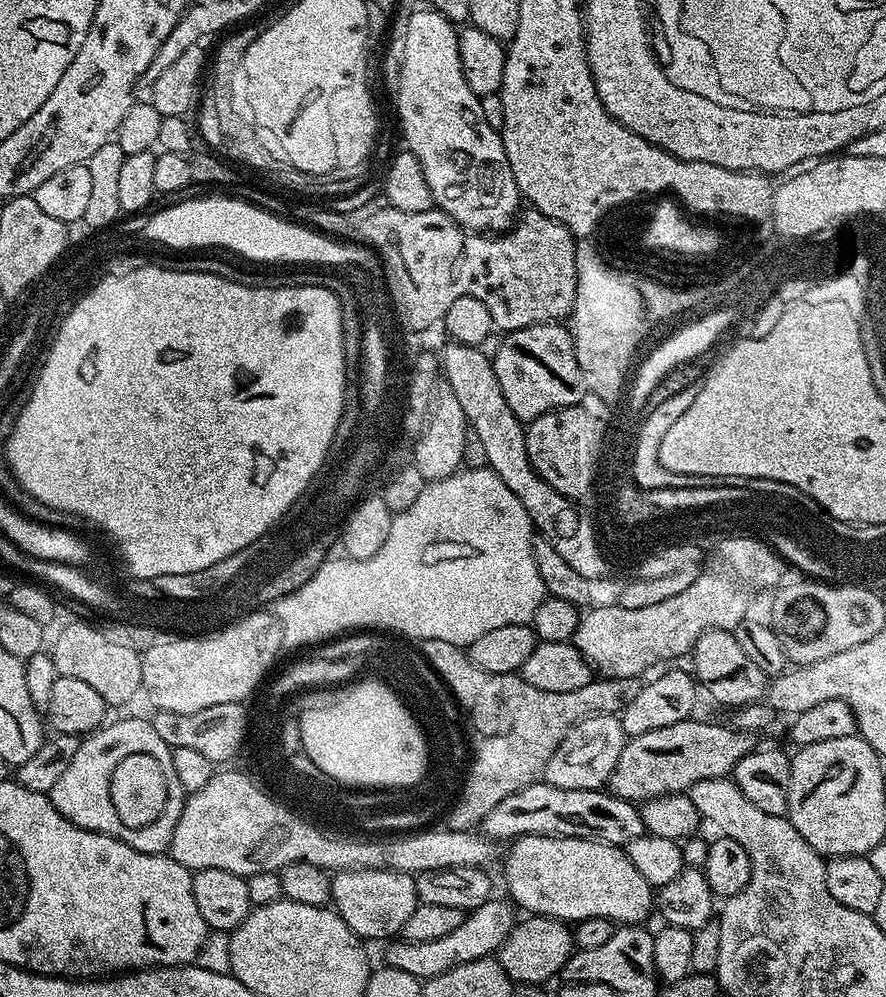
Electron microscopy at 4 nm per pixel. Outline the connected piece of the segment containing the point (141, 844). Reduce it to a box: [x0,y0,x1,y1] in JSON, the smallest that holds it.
[50,719,186,854]

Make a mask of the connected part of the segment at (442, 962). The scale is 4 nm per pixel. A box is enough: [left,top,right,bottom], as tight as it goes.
[383,898,514,981]

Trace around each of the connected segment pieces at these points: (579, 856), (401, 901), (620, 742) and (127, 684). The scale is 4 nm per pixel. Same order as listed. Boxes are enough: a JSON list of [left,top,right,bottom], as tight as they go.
[[504,836,654,926],[330,868,418,941],[543,715,626,790],[50,624,142,706]]

